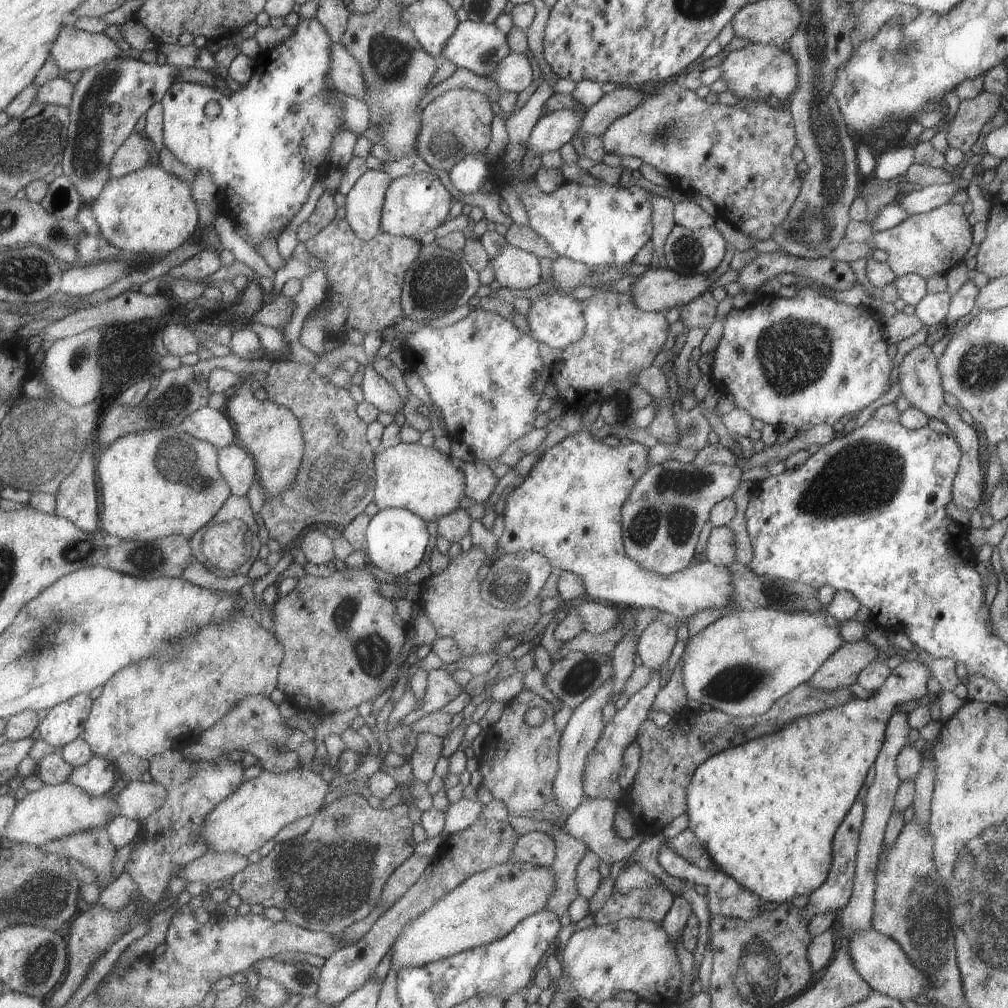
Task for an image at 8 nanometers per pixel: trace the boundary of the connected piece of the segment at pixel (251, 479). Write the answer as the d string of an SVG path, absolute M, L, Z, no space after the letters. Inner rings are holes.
M233 444L220 449L220 466L233 490L233 495L250 494L259 475L256 457L244 446Z

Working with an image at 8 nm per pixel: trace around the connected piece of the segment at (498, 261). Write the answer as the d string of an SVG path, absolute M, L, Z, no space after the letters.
M508 244L504 252L492 260L497 272L496 282L499 286L514 290L528 290L528 288L534 288L534 286L542 284L544 276L542 276L540 259L528 250Z

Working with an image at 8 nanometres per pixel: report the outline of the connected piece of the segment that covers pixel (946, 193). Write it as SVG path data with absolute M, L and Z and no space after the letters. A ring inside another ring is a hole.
M955 182L943 185L930 185L915 189L898 199L898 204L909 216L927 213L949 202L949 198L958 191Z

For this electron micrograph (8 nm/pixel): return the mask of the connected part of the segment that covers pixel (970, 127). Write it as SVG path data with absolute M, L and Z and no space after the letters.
M982 91L978 96L960 101L957 113L947 132L950 147L964 154L974 146L984 123L1000 109L1000 95Z

